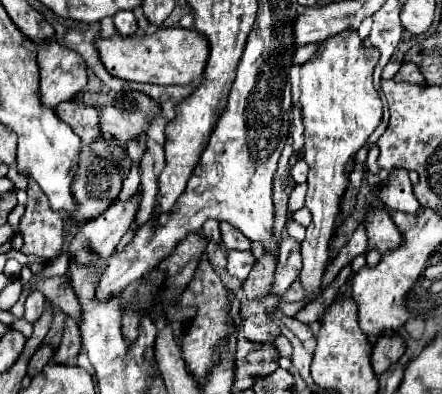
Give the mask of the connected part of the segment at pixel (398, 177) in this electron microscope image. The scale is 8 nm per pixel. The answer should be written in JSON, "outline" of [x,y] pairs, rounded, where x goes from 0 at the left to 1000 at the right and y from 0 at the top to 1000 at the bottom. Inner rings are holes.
{"outline":[[[894,426],[880,437],[871,467],[857,482],[862,508],[903,538],[943,538],[952,528],[952,518],[943,513],[939,492],[934,492],[934,472],[925,462],[925,437],[912,426]]]}

